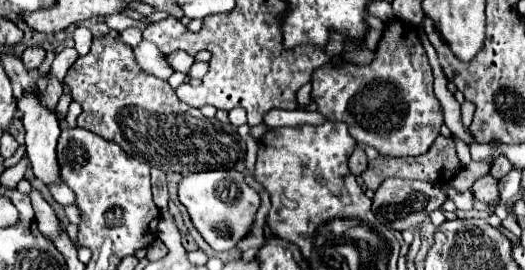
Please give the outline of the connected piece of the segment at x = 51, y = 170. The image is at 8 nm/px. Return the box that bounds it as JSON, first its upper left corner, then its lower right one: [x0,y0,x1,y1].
[18,93,60,185]

